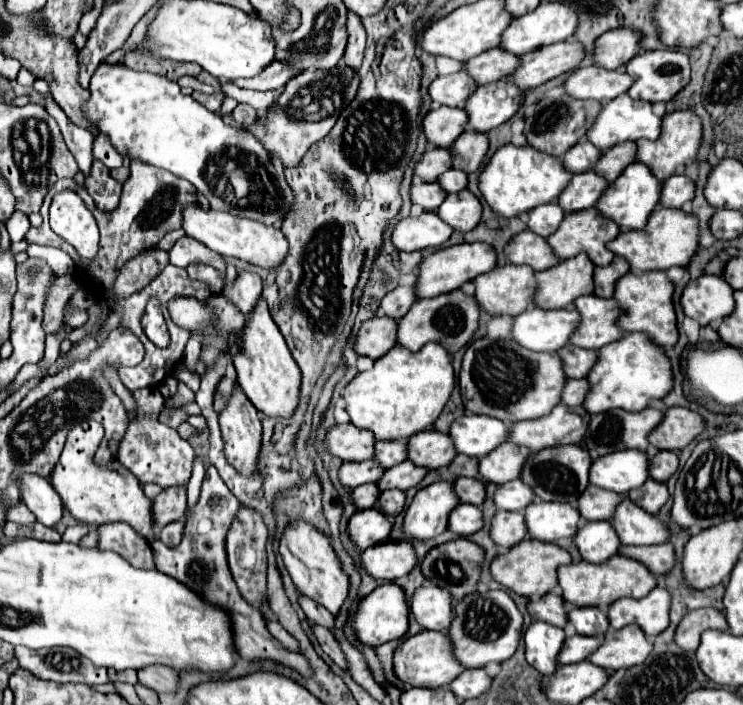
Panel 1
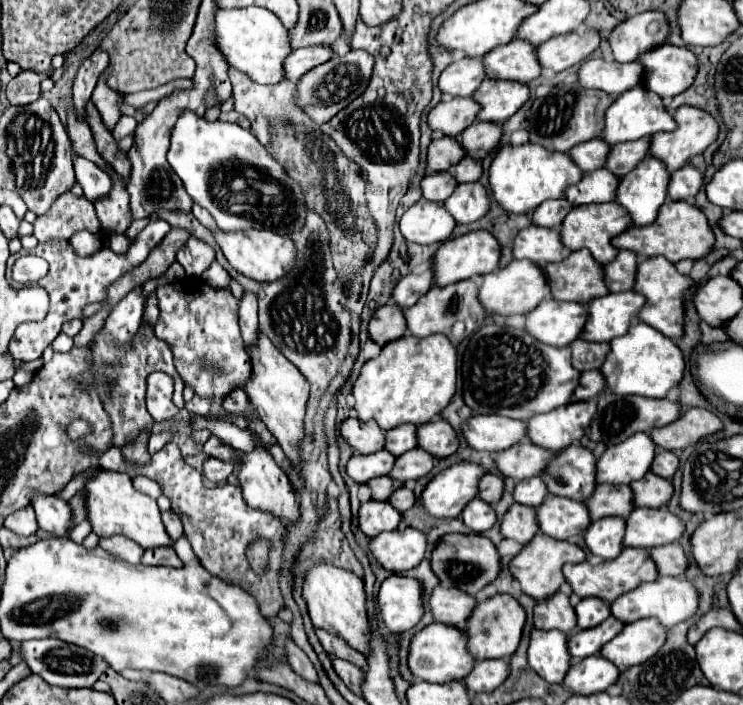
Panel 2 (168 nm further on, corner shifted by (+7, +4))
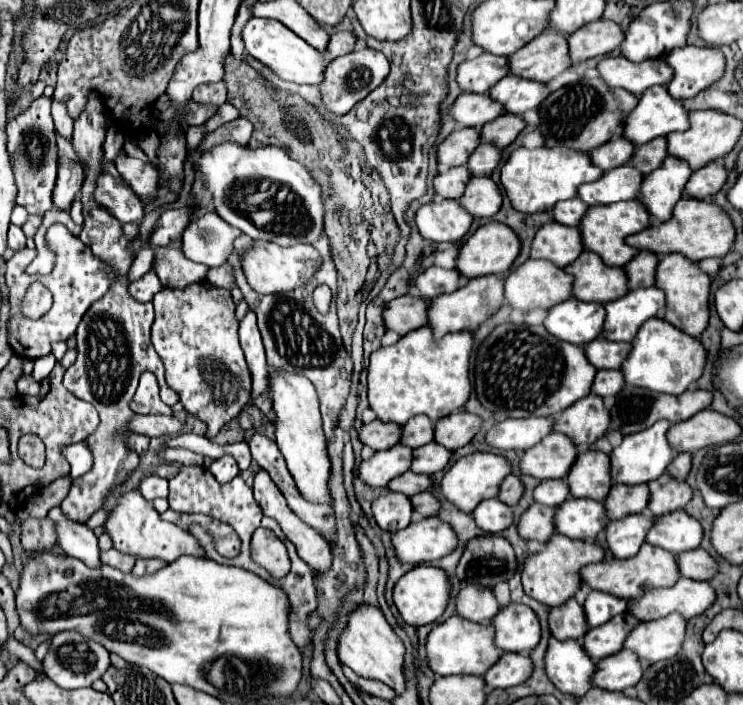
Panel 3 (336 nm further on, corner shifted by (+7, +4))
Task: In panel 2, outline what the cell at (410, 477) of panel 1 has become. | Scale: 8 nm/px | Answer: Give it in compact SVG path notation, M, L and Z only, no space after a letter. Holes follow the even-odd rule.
M413 448L395 458L395 466L387 476L407 484L411 480L417 480L417 478L429 474L433 468L433 462L435 462L435 458L429 452L425 452L421 448Z

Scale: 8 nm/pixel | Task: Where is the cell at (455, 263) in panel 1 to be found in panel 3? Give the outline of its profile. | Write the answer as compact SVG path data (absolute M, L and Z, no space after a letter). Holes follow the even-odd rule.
M489 222L477 228L459 250L457 270L465 278L503 274L519 256L519 236L501 222Z

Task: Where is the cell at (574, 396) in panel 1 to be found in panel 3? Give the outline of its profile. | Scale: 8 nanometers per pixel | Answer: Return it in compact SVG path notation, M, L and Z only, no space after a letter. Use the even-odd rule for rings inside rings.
M599 370L591 392L599 394L601 398L607 398L607 396L619 394L619 390L623 390L623 386L625 386L625 382L623 382L621 370Z

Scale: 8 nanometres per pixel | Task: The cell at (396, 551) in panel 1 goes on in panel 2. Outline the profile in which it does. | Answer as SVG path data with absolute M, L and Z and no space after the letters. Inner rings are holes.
M401 528L375 536L369 542L369 550L377 558L377 562L385 566L385 570L403 574L423 560L427 552L427 540L419 530Z

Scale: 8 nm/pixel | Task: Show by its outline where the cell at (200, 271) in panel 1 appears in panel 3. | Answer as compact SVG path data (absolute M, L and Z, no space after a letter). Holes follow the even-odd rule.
M215 212L203 214L203 218L193 218L183 234L183 254L209 268L221 266L233 252L233 240L241 232L227 226L223 218Z

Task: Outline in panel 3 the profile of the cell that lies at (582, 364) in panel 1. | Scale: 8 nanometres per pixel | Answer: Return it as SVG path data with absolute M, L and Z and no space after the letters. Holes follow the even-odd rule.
M597 338L585 346L585 354L597 370L619 368L629 352L631 352L629 342L607 342L605 338Z

